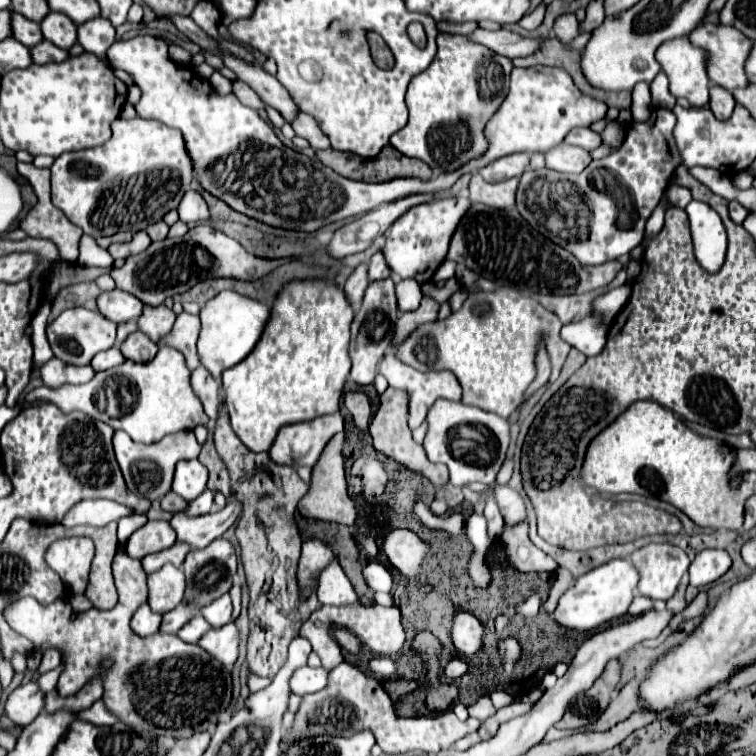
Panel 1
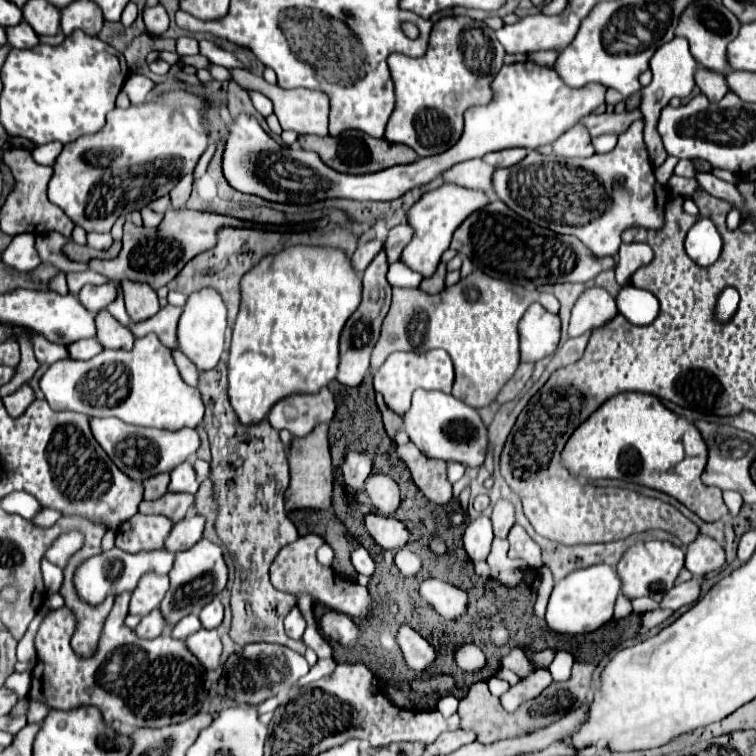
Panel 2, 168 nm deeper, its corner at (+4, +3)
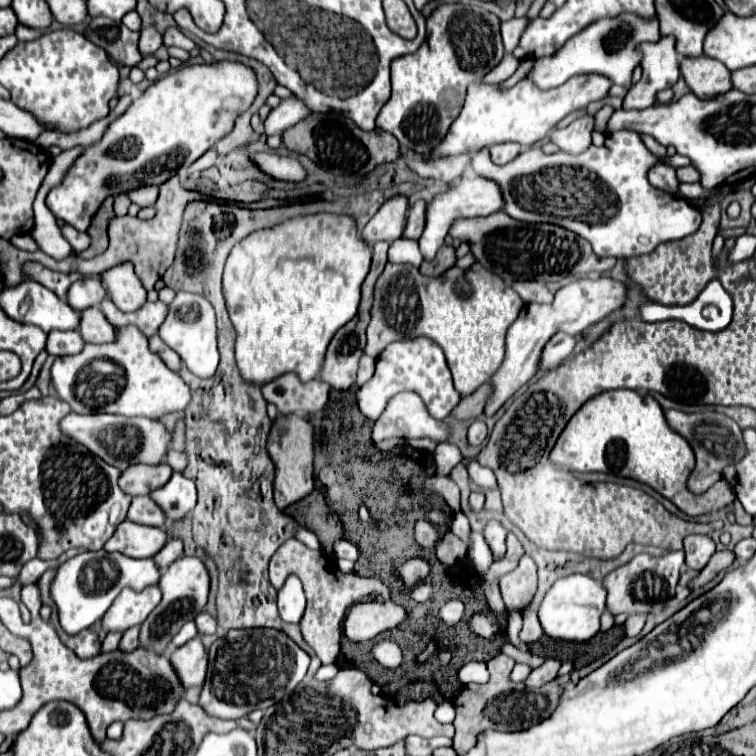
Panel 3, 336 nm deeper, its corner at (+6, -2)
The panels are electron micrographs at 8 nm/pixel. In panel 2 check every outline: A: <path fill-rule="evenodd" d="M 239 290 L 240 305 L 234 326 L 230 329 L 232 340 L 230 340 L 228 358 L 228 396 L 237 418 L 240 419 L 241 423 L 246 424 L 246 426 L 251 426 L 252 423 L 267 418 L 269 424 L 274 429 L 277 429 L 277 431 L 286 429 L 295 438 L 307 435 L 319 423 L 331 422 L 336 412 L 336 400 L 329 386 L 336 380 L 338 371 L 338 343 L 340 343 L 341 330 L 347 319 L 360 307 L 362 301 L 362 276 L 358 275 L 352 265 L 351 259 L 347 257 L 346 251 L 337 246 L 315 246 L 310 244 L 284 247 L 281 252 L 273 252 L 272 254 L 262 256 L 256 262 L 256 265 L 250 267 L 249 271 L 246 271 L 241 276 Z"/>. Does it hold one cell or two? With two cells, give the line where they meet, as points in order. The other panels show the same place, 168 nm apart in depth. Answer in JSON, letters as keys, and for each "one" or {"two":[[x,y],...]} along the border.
{"A":{"two":[[328,387],[322,386],[315,391],[294,391],[285,395],[268,410],[266,417]]}}

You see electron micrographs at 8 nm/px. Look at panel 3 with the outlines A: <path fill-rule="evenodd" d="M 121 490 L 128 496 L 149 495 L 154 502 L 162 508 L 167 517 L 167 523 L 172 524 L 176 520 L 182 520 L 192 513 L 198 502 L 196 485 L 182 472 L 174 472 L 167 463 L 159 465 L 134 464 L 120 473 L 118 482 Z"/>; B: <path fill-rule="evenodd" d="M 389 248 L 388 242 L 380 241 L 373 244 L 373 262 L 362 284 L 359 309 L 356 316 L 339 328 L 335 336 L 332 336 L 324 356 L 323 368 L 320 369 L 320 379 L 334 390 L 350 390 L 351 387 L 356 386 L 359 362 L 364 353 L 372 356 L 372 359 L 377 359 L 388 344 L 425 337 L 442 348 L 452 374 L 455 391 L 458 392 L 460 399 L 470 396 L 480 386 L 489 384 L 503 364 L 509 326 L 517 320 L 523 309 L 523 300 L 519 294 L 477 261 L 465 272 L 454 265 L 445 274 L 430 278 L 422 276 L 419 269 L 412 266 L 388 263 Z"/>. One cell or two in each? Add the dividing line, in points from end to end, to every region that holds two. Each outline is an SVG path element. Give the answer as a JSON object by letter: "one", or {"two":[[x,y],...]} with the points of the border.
{"A":{"two":[[173,471],[163,485],[147,494]]},"B":{"two":[[387,262],[374,284],[373,301],[366,327],[365,352]]}}

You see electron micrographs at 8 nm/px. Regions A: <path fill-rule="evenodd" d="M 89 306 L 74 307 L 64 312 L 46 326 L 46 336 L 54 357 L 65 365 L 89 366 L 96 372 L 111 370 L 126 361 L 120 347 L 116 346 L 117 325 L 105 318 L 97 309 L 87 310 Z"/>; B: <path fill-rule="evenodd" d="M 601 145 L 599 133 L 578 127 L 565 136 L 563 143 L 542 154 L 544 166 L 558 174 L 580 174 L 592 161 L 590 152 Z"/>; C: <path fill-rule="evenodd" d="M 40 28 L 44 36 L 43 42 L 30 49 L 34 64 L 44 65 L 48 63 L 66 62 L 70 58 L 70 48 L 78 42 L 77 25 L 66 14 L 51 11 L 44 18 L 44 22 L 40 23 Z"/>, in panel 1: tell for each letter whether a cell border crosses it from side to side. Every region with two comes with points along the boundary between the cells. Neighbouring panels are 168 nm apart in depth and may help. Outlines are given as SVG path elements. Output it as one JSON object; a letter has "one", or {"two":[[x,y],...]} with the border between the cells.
{"A":{"two":[[115,345],[97,353],[90,361],[90,364]]},"B":{"two":[[561,143],[577,145],[580,148],[586,149],[589,153]]},"C":{"two":[[44,39],[56,45],[68,51]]}}

